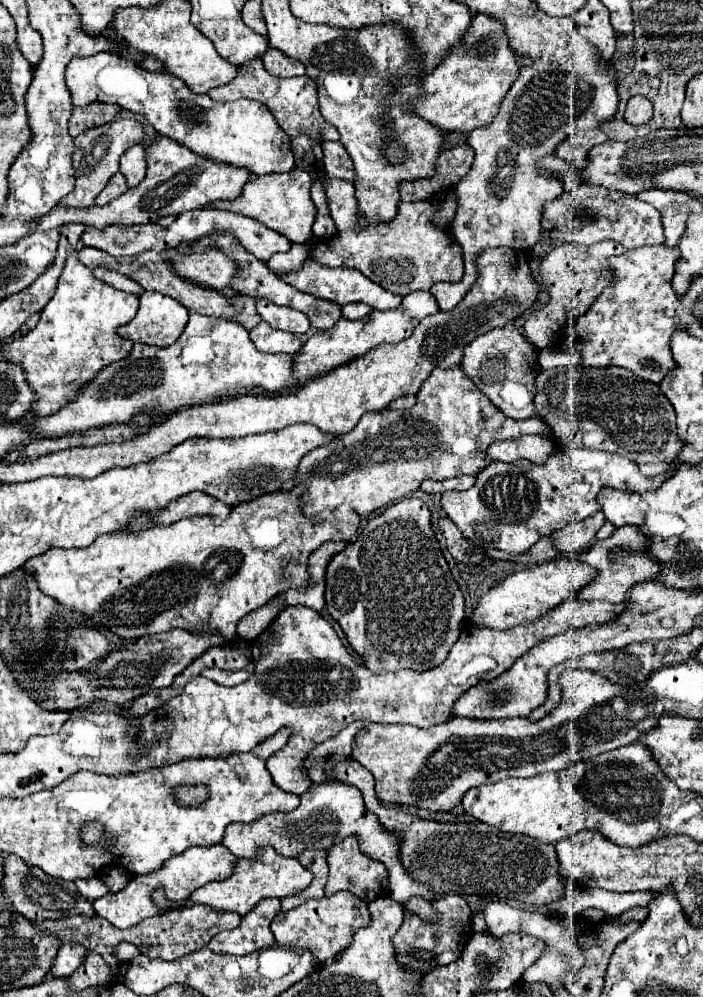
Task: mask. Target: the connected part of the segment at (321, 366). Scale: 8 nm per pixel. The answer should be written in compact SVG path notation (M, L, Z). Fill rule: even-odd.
M413 291L407 297L403 297L403 301L397 309L389 309L389 311L373 309L369 313L369 317L363 317L361 321L339 319L333 329L327 329L323 333L315 333L313 337L309 337L303 351L297 355L297 377L301 377L301 385L297 385L297 389L301 389L309 381L309 377L315 379L317 373L325 375L331 369L337 369L337 367L349 363L351 359L365 355L369 349L373 349L381 343L397 343L397 341L407 339L413 333L413 329L421 323L421 319L425 319L437 311L439 311L439 305L437 305L435 297L431 297L431 293Z

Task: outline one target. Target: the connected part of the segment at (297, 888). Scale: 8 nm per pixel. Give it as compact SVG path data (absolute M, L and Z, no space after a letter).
M265 847L259 857L255 861L251 859L239 859L235 865L235 873L233 877L225 879L225 881L213 881L203 885L201 889L197 889L191 897L189 903L203 903L209 905L217 911L233 911L239 915L249 913L251 909L255 909L255 905L267 897L291 897L301 893L303 889L307 889L307 885L313 881L313 875L309 873L309 869L305 869L297 859L287 859L279 853L275 853L273 847Z

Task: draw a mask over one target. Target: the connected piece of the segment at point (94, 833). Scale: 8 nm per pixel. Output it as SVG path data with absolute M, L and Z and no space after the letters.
M89 825L89 827L85 827L85 829L81 831L81 837L83 837L83 841L85 841L87 845L99 843L101 835L103 835L103 827L101 827L101 825Z

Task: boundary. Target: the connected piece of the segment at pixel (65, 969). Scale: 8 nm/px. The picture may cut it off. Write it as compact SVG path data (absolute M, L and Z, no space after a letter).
M69 941L69 943L63 943L59 947L59 953L55 955L55 961L53 961L53 969L49 971L49 977L57 979L57 977L69 977L83 961L85 957L85 951L79 943L75 941Z

